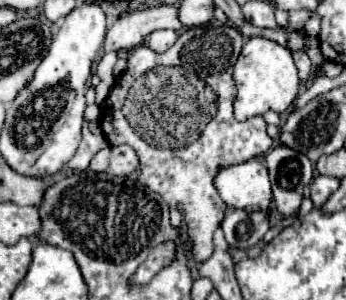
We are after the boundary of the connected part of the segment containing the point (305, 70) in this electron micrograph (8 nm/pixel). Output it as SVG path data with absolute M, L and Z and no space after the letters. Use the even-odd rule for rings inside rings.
M296 51L294 53L294 63L296 63L298 71L300 71L300 81L308 83L310 75L312 75L312 61L310 61L310 57L306 53L302 53L302 51Z

